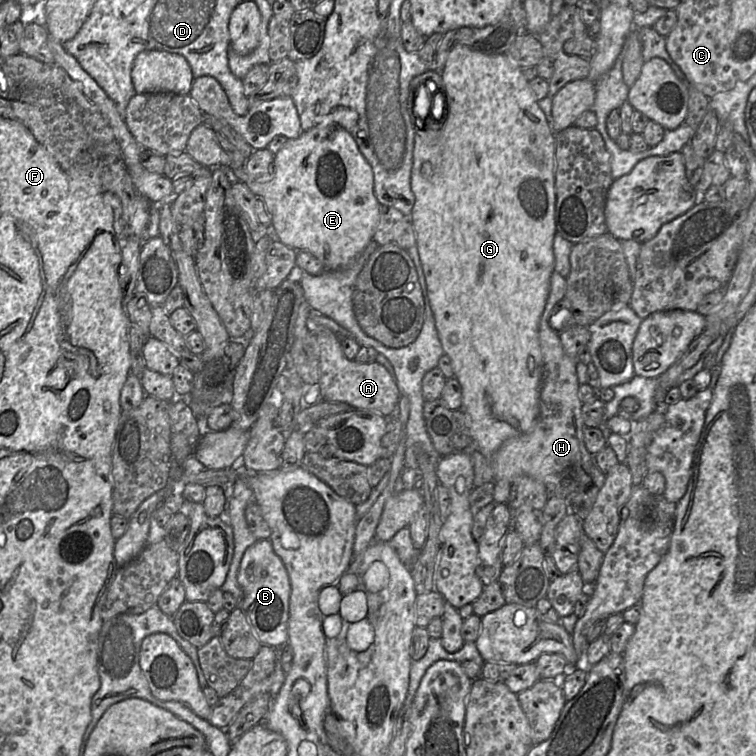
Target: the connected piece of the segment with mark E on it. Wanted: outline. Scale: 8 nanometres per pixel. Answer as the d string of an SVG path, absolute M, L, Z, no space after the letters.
M201 123L191 133L187 153L206 167L230 167L239 182L244 183L257 198L261 198L271 217L271 228L278 241L294 249L305 250L315 256L326 271L336 271L348 266L373 240L379 220L380 203L374 194L372 169L360 152L352 135L338 124L317 125L301 132L299 137L288 139L284 146L274 154L270 179L257 182L249 179L243 167L233 167L231 158L220 147L215 132Z

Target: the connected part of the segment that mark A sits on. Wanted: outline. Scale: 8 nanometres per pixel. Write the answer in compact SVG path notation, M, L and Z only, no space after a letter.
M323 329L315 336L320 350L318 385L322 399L344 402L357 410L372 410L383 416L390 416L398 407L401 392L388 370L377 361L358 363L347 359L341 349L341 341L329 329Z

